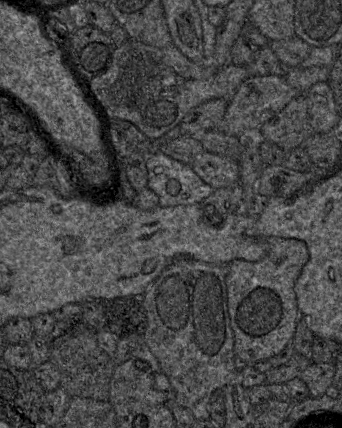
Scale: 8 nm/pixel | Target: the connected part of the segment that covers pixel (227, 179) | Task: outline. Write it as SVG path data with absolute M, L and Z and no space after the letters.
M204 151L191 164L194 172L212 188L218 189L238 183L238 161Z

